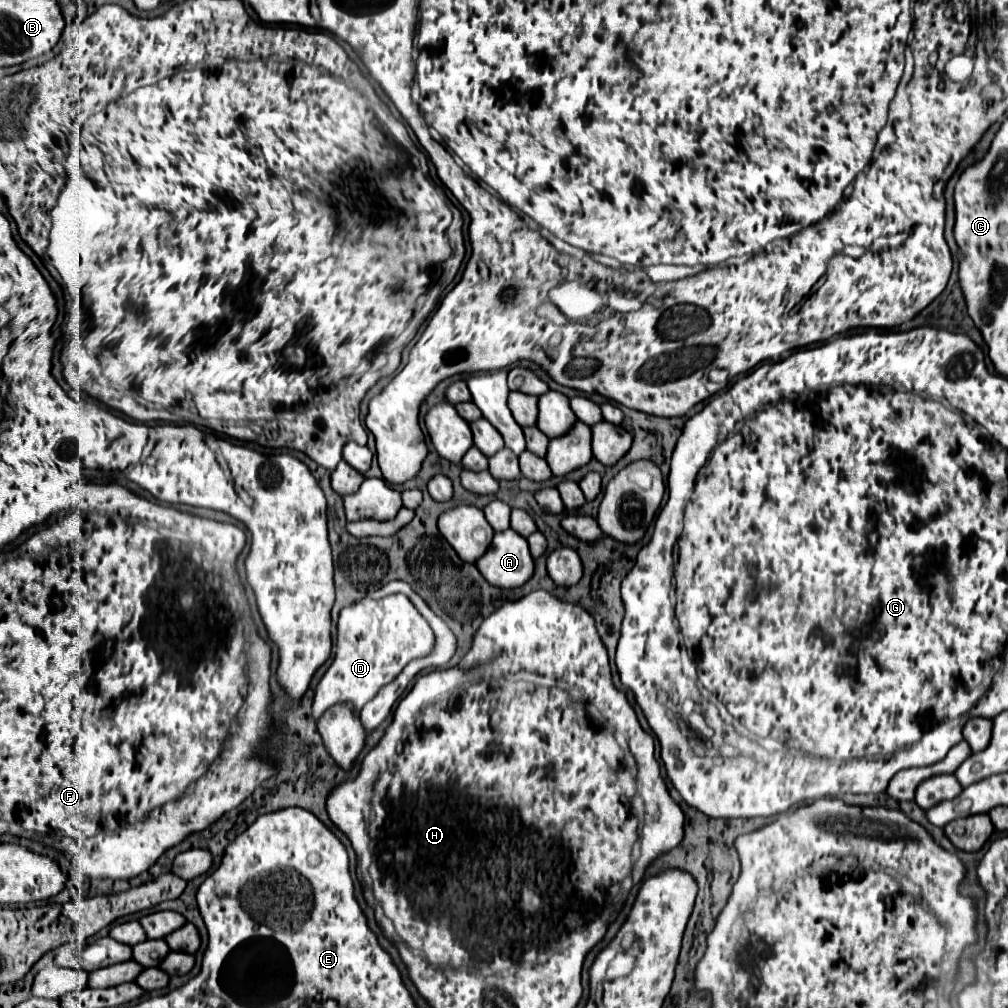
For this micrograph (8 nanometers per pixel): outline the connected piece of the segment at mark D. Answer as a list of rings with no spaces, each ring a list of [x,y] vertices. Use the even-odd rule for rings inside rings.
[[[402,594],[386,596],[382,600],[360,600],[342,608],[338,620],[336,656],[320,686],[315,689],[312,717],[318,721],[328,708],[340,702],[352,702],[360,712],[362,706],[376,696],[382,684],[392,682],[410,660],[430,654],[432,644],[434,634],[430,626]]]

